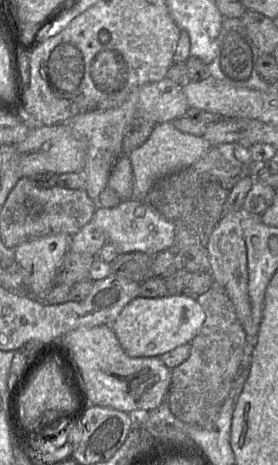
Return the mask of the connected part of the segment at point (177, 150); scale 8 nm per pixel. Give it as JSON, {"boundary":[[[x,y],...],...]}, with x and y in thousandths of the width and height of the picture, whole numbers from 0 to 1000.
{"boundary":[[[619,262],[565,267],[536,297],[460,333],[478,366],[475,430],[514,432],[565,387],[691,355],[763,316],[730,292],[658,286]]]}

